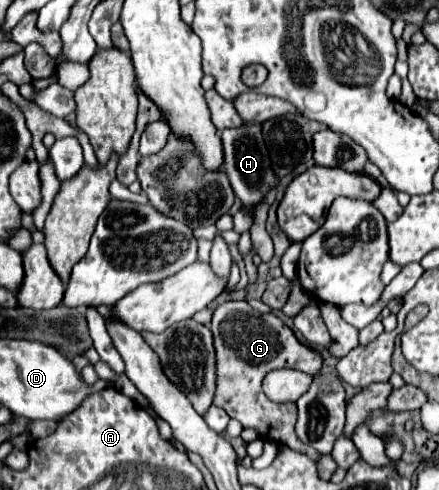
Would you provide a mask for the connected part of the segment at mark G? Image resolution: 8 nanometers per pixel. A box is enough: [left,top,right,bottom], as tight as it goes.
[212,301,322,461]

